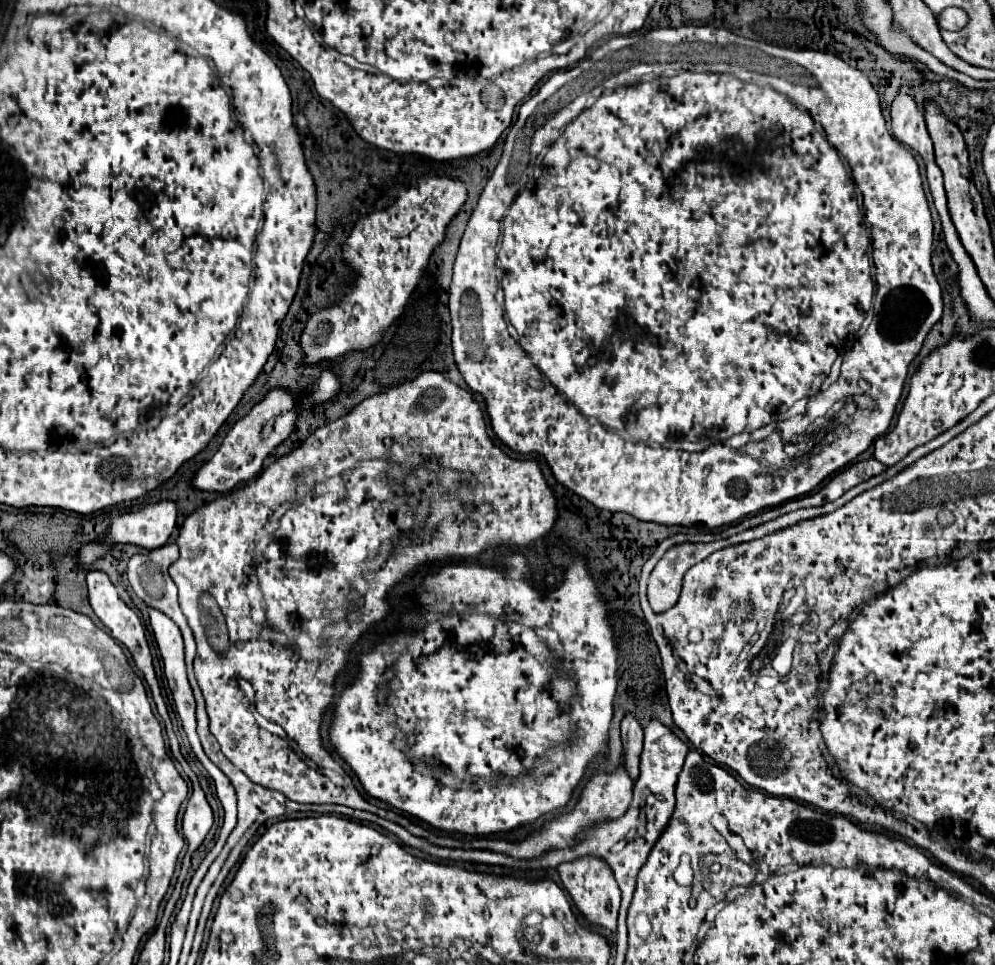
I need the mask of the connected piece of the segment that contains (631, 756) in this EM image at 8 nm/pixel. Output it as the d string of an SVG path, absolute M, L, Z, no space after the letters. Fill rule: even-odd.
M627 713L621 723L621 737L623 737L623 751L625 751L625 767L633 781L639 775L639 755L643 749L643 727L637 721L635 713Z

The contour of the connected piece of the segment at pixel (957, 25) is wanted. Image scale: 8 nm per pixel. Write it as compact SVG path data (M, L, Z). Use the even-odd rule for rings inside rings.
M947 7L939 15L938 23L945 31L957 31L967 25L967 13L958 7Z

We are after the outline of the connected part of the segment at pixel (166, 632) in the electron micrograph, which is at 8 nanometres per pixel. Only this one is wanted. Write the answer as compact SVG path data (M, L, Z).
M149 607L151 627L163 655L165 677L173 691L173 699L193 699L191 685L185 673L185 653L183 653L183 637L179 627L155 607Z

